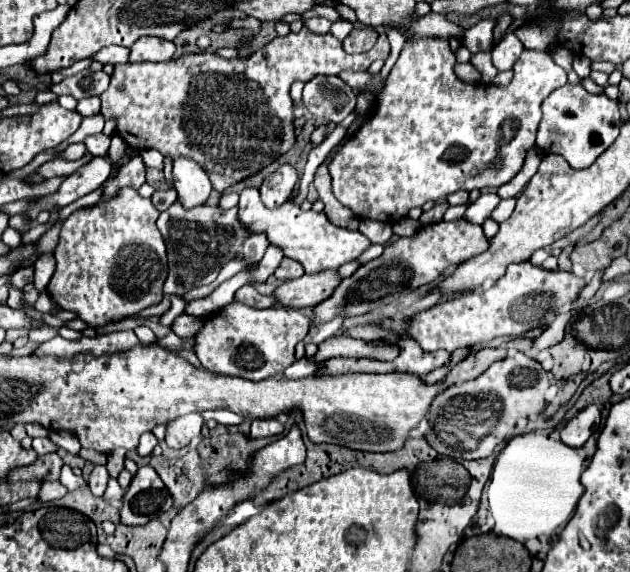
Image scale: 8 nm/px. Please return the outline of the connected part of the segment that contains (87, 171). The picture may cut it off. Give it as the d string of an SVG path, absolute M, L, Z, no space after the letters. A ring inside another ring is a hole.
M93 157L89 163L85 163L81 169L77 169L73 175L69 175L61 183L61 187L55 195L43 197L35 207L25 211L25 215L29 219L35 219L41 209L51 209L55 205L65 207L65 205L73 203L75 199L79 199L79 197L95 191L97 187L101 187L107 181L109 173L111 173L109 159L107 157Z

